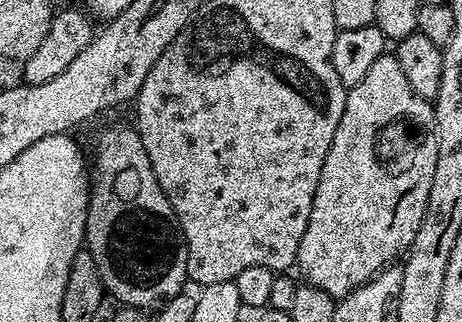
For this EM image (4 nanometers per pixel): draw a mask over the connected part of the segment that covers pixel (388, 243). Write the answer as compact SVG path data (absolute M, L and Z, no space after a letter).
M384 55L374 61L373 67L361 78L361 83L350 86L345 99L345 111L341 115L341 123L337 123L337 131L333 135L333 143L329 147L329 155L325 155L325 163L321 167L321 179L317 183L317 191L313 195L313 207L309 215L309 223L305 235L301 235L301 247L297 247L295 265L303 272L302 280L313 288L325 291L336 299L349 295L357 287L377 276L396 259L402 258L410 249L413 239L423 222L423 216L429 203L429 187L433 187L433 171L437 171L437 147L439 136L435 130L435 111L432 102L417 95L413 87L409 87L409 79L405 71L401 71L401 63L393 55Z

